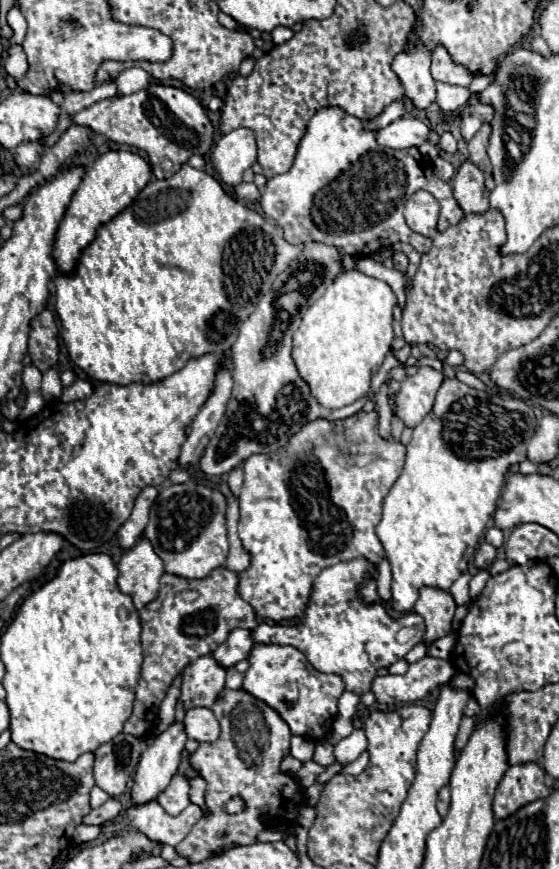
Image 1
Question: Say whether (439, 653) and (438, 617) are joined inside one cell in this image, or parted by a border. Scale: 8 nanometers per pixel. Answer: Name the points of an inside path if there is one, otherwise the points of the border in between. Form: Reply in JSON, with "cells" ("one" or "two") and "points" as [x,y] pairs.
{"cells":"two","points":[[428,646],[432,645],[434,641],[439,641],[440,639],[442,639],[442,637],[446,637],[446,635],[449,635],[451,632],[454,631]]}

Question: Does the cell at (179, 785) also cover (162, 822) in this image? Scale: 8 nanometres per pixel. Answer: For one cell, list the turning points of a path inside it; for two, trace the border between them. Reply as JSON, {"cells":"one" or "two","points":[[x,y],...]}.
{"cells":"two","points":[[158,800],[164,811],[168,815],[173,816],[183,813],[184,809],[187,809],[191,802]]}

